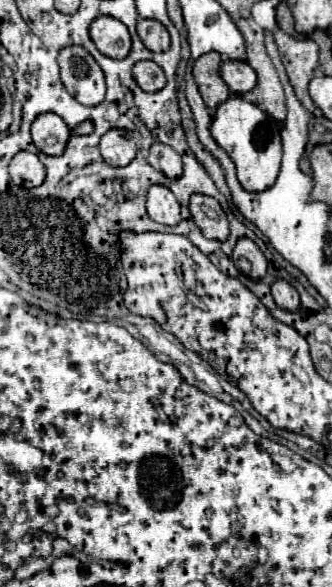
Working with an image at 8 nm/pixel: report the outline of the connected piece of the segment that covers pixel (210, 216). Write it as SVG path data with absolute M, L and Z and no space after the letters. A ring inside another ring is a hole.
M192 194L190 196L190 214L194 222L198 224L198 228L202 230L202 234L206 234L206 238L214 238L220 242L228 238L230 234L228 218L216 198L210 198L204 194Z

